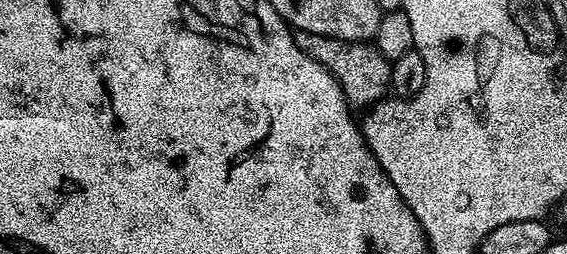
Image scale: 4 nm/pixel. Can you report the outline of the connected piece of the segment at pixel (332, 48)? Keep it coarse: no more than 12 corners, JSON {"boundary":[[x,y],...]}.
{"boundary":[[297,31],[351,106],[391,92],[391,61],[372,44]]}

